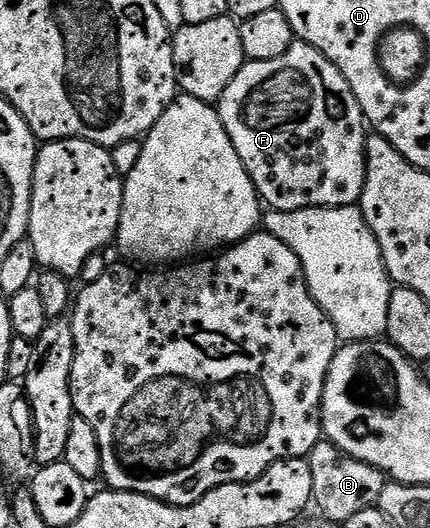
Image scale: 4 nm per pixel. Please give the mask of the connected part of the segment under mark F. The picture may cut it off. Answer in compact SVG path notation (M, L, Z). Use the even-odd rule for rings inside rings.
M295 43L279 59L270 61L246 60L241 70L235 75L233 84L227 86L219 100L219 112L221 122L247 171L247 175L253 180L257 188L257 196L270 210L286 213L296 209L334 209L344 205L357 205L361 199L363 183L365 182L365 138L367 136L367 122L347 79L339 71L337 65L328 61L315 46L308 43Z

